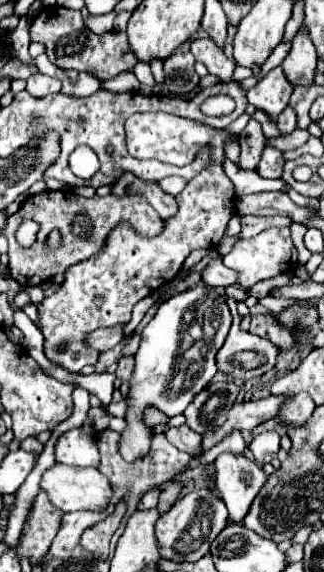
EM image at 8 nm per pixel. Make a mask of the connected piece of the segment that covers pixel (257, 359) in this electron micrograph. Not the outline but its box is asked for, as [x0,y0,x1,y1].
[216,298,280,378]

